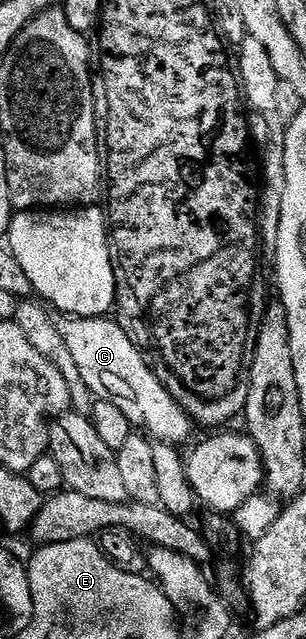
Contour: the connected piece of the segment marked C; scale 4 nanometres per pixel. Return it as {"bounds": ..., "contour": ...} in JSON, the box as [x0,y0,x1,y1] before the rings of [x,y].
{"bounds":[60,316,194,446],"contour":[[[83,316],[60,321],[61,337],[67,350],[71,350],[71,358],[75,358],[75,366],[79,366],[79,374],[90,393],[119,406],[134,429],[148,434],[162,445],[181,446],[192,434],[194,421],[185,412],[182,401],[177,401],[172,396],[174,393],[155,378],[145,361],[146,353],[140,352],[133,345],[132,338],[109,319],[113,318]]]}

